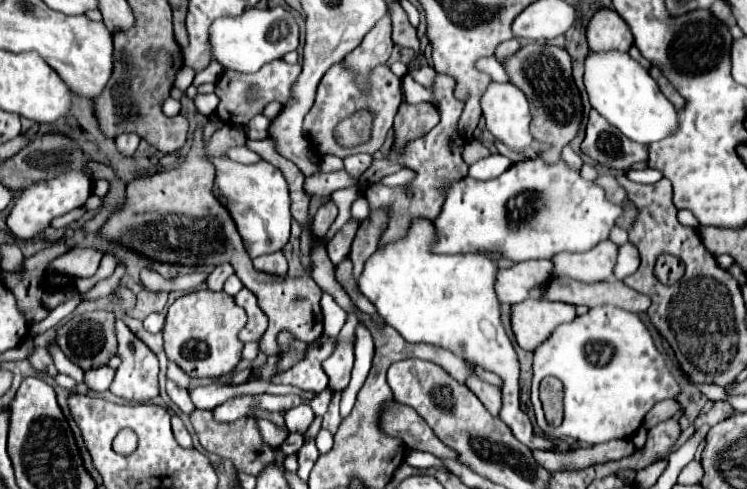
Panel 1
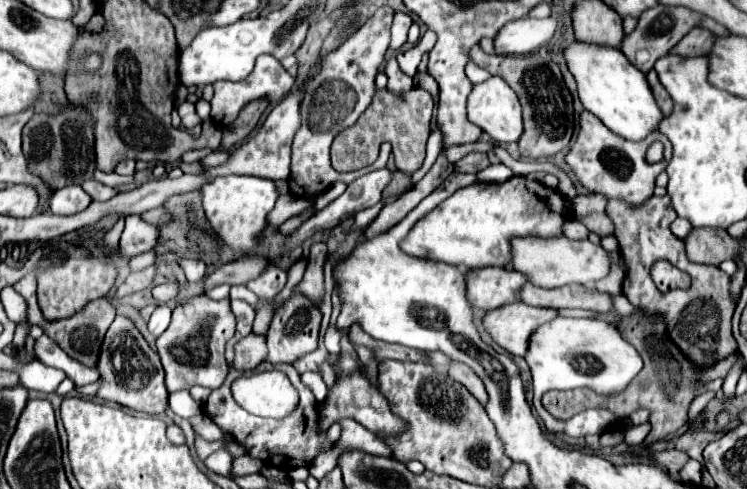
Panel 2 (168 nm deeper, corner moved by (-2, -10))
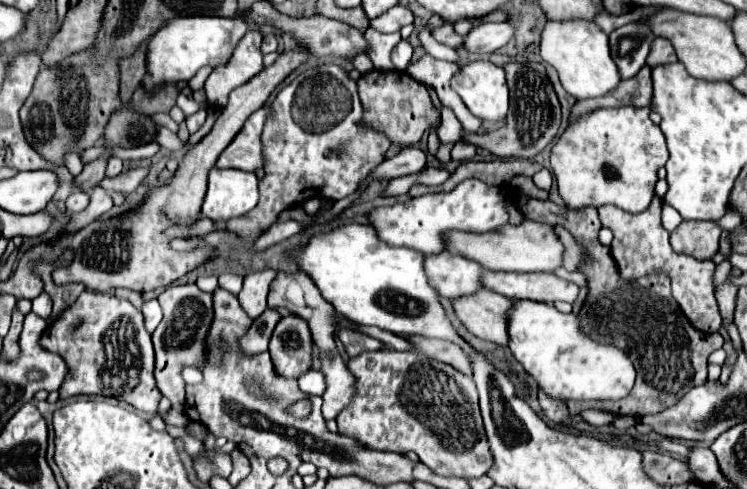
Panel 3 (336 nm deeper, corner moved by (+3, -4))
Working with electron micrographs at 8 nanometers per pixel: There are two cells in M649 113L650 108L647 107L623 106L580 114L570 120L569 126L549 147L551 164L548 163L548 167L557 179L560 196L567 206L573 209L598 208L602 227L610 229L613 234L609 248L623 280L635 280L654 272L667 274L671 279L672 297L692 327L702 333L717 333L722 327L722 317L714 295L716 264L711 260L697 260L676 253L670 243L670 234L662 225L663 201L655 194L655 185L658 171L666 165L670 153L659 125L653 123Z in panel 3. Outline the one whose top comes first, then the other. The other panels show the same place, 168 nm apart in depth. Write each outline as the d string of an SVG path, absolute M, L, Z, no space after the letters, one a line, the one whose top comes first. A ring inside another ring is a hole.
M607 107L580 114L571 119L569 126L563 130L551 144L551 164L548 167L557 179L560 196L567 206L583 208L601 205L616 205L627 213L642 213L650 205L655 194L658 171L666 165L670 153L659 125L651 120L650 108L647 107Z
M655 195L642 213L627 213L610 204L598 208L602 227L610 229L613 234L609 248L619 274L623 280L635 280L654 272L667 274L671 279L672 297L692 327L702 333L717 333L722 327L722 317L714 295L716 264L711 260L697 260L676 253L672 249L670 234L662 225L662 207L661 197Z

